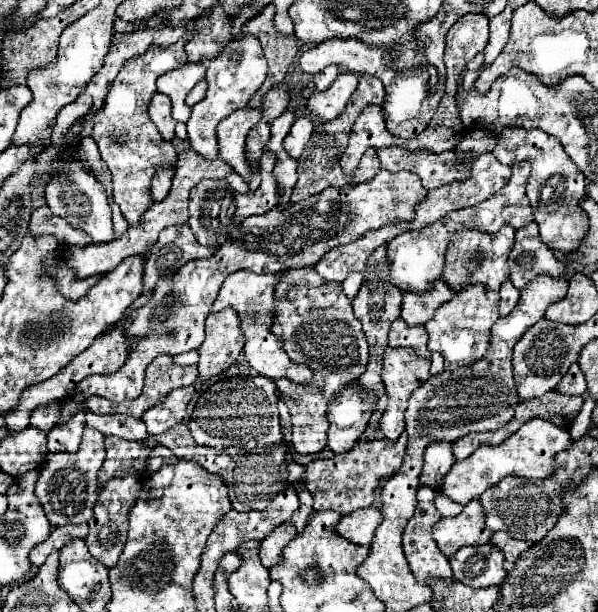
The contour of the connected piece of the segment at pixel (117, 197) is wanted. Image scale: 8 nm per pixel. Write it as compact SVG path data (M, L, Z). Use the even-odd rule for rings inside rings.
M187 30L185 36L167 46L167 48L149 48L145 54L127 60L127 64L121 68L117 78L111 84L111 90L105 98L103 108L97 114L95 128L93 128L93 140L99 146L101 158L107 162L107 168L111 170L113 176L113 200L121 208L125 220L129 226L139 226L141 216L147 208L155 204L151 196L151 180L155 174L157 164L177 164L177 152L173 142L165 140L155 124L151 122L147 114L147 106L151 96L155 94L155 80L171 70L181 68L187 62L183 46L193 38L195 30Z

